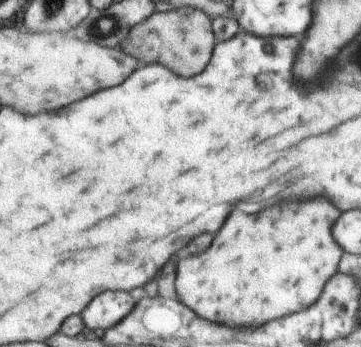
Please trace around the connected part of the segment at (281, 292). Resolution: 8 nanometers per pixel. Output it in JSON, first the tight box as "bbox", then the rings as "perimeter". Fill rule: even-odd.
{"bbox":[175,197,344,327],"perimeter":[[[324,197],[304,201],[280,201],[280,205],[266,207],[254,215],[234,211],[226,219],[226,227],[216,231],[210,247],[194,257],[178,261],[175,294],[180,302],[205,320],[227,326],[256,327],[271,319],[293,314],[308,307],[321,295],[322,286],[340,270],[338,259],[344,253],[330,235],[330,227],[340,211]]]}

